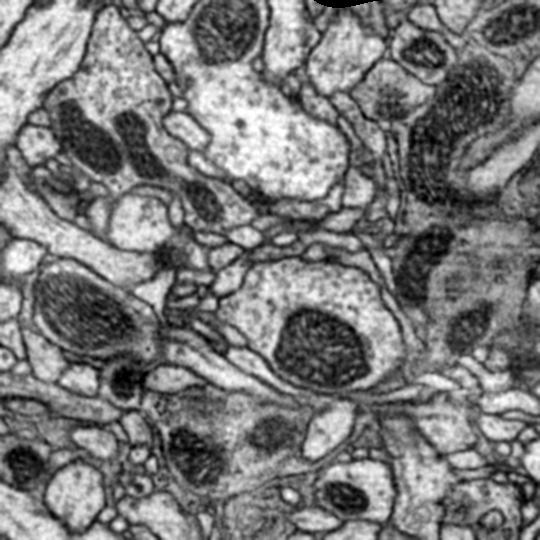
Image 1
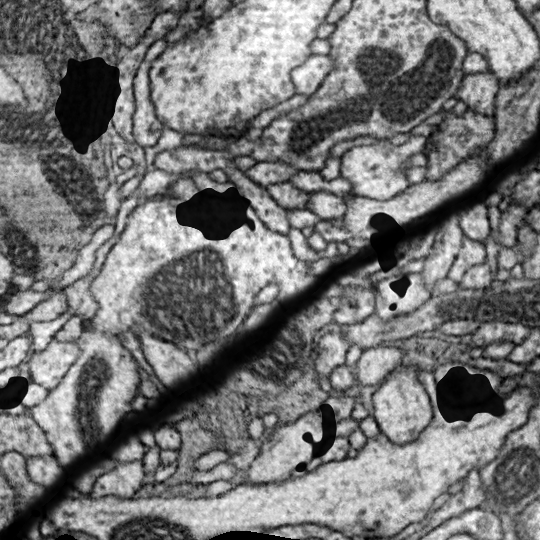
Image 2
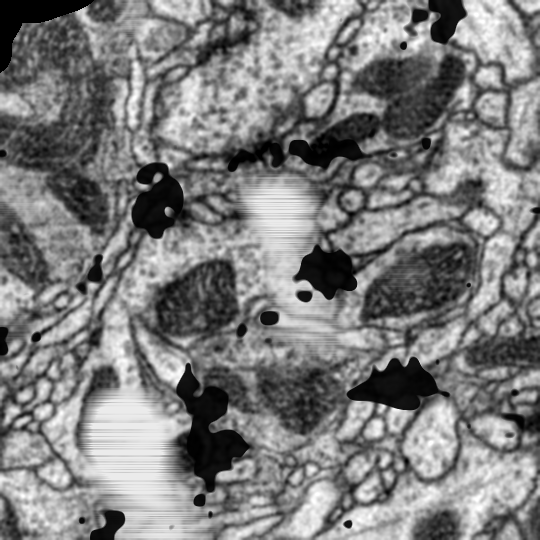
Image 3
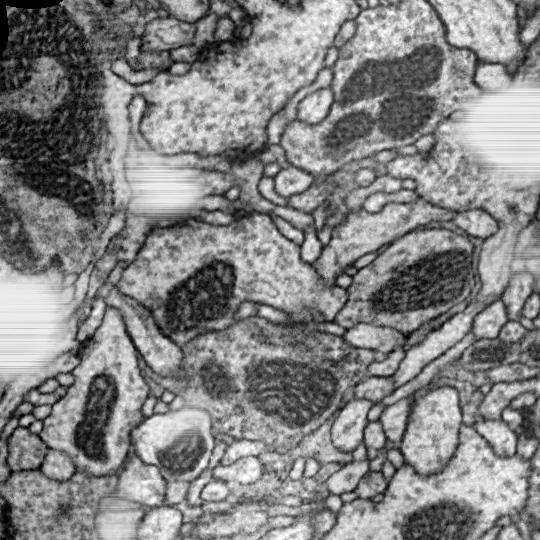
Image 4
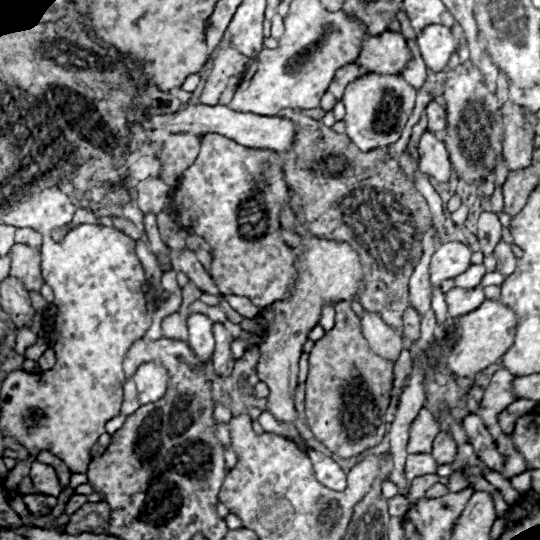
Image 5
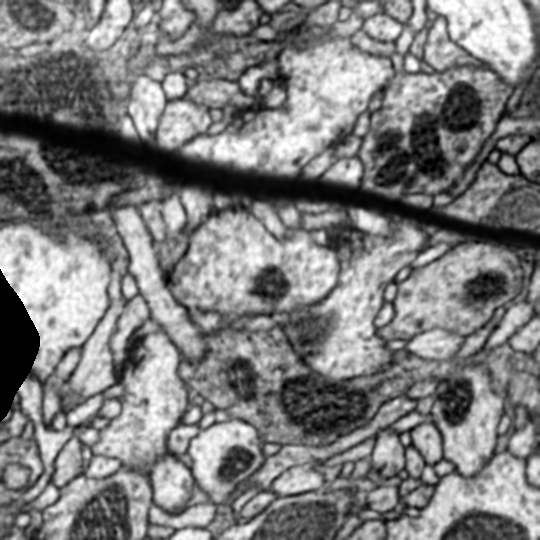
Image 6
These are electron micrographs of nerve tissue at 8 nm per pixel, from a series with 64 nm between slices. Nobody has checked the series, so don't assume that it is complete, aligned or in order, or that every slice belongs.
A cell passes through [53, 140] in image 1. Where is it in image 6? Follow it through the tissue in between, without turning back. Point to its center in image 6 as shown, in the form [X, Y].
[537, 163]

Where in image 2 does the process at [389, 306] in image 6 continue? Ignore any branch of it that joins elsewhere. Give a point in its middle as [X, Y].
[211, 259]

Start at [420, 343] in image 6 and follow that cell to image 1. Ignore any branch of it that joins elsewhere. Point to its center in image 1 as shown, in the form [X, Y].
[173, 379]

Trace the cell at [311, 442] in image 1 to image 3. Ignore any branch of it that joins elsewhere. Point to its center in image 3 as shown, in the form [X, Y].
[174, 367]

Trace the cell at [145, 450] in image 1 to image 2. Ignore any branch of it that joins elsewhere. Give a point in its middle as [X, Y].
[342, 378]

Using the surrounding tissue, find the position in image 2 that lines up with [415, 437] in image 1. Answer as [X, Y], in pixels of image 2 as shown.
[86, 375]

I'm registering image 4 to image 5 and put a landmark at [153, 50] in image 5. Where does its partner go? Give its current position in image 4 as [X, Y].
[21, 274]

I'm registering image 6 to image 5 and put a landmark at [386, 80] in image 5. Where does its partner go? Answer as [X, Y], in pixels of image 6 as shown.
[200, 482]

